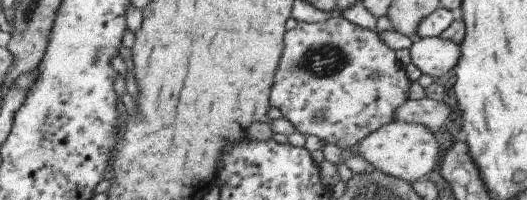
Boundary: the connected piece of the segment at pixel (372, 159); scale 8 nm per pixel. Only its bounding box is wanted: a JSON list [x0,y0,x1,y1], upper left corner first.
[358,121,443,184]

